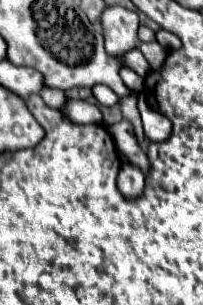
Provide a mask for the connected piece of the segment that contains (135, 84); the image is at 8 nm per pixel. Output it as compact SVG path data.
M122 67L119 71L120 77L125 81L125 85L133 92L143 89L143 79L128 67Z

